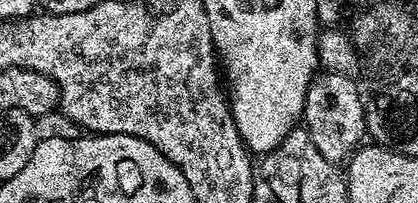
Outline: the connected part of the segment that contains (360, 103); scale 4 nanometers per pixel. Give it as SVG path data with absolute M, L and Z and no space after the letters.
M324 71L316 75L307 92L301 117L307 137L321 150L321 158L339 166L351 159L353 153L364 143L367 130L367 114L364 97L359 97L359 88L350 80L347 72Z

